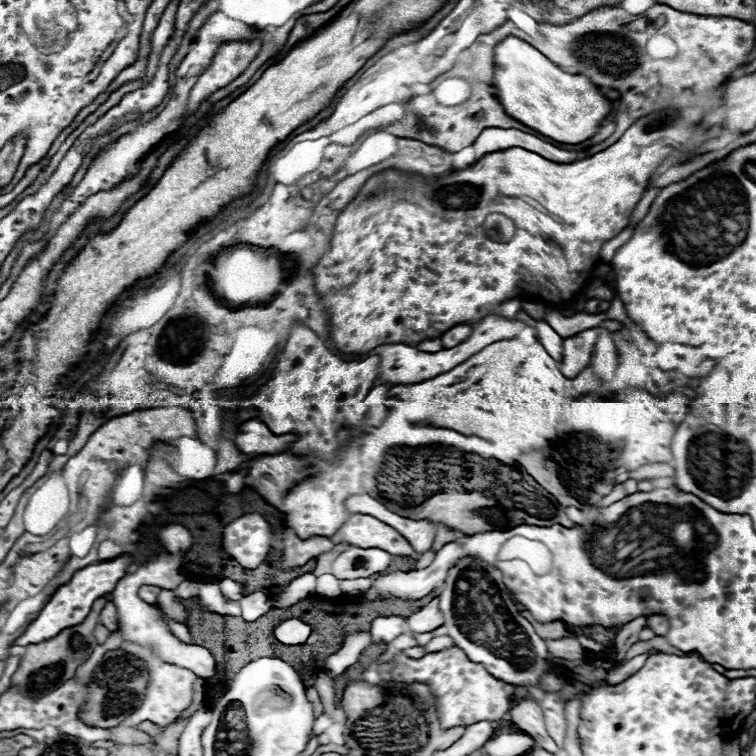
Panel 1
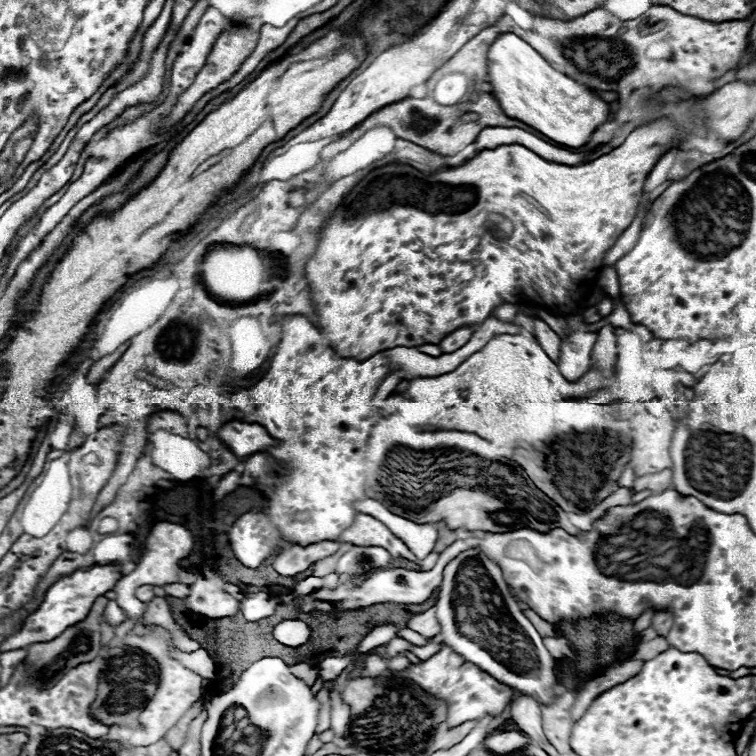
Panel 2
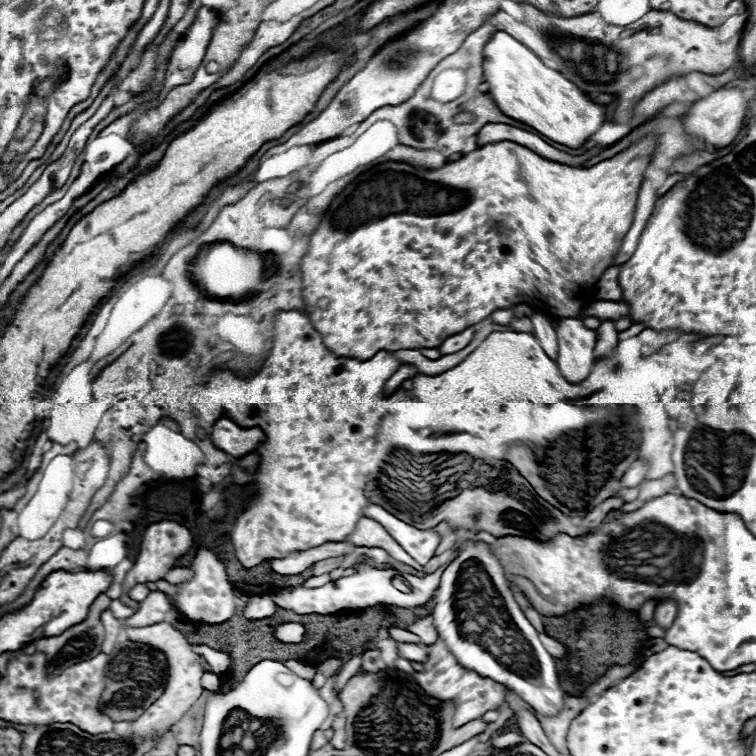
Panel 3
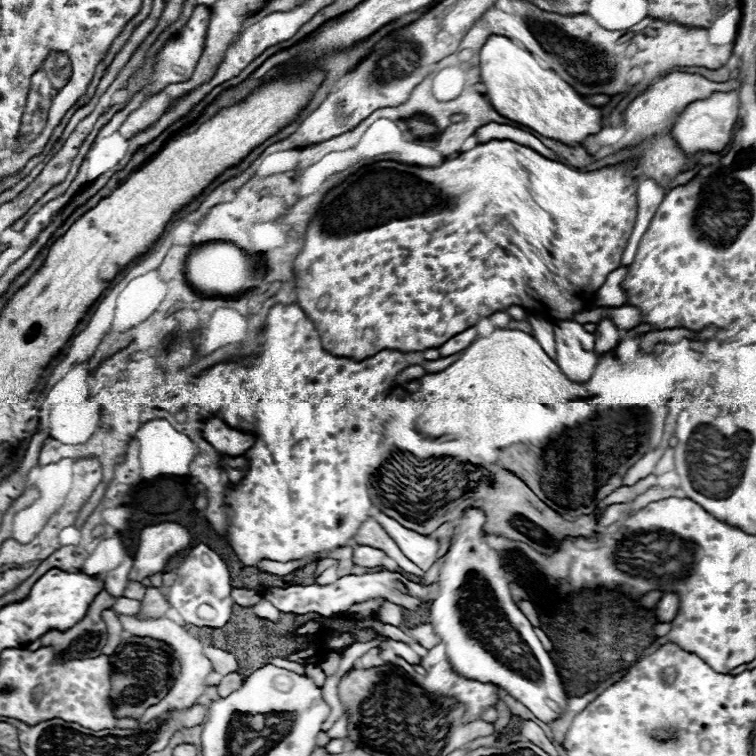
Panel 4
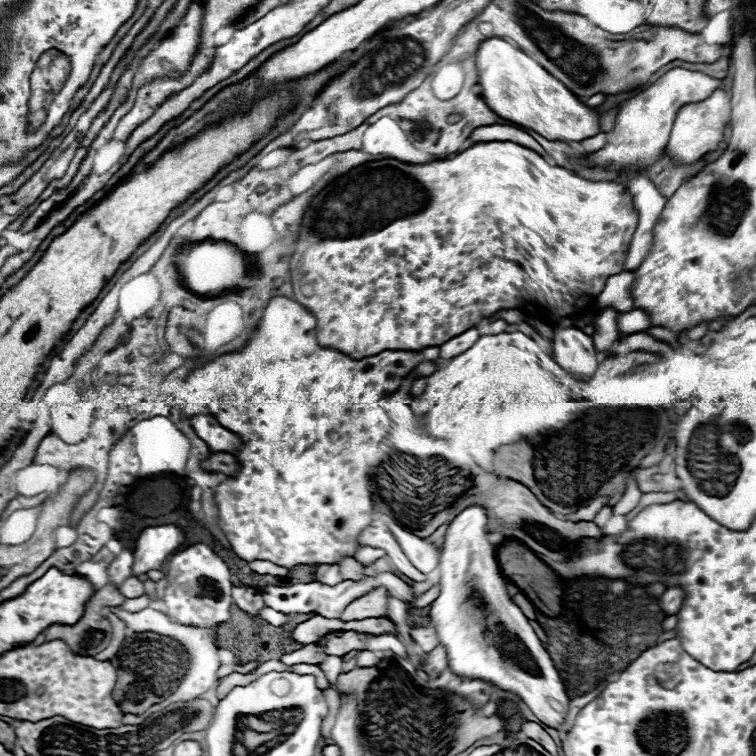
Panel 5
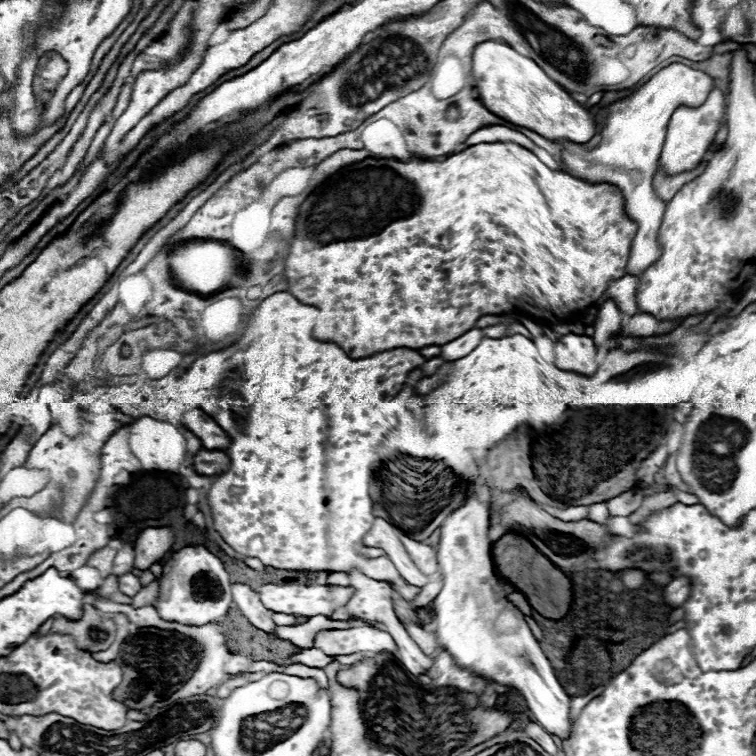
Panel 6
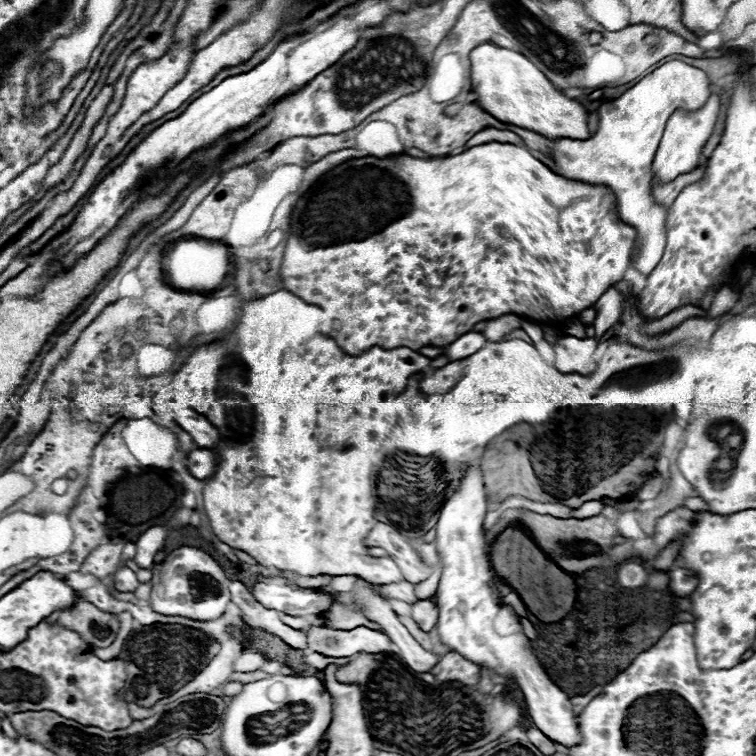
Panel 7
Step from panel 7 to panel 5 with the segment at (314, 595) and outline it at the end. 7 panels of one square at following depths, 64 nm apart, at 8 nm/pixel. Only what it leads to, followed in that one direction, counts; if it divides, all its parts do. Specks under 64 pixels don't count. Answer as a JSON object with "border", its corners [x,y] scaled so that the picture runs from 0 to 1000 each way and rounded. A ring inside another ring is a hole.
{"border":[[[503,759],[497,765],[484,765],[479,770],[466,770],[466,767],[455,767],[444,775],[434,775],[434,772],[423,772],[423,770],[410,770],[410,772],[384,772],[384,775],[349,775],[347,778],[347,791],[349,799],[365,810],[373,812],[426,812],[426,815],[439,815],[447,817],[452,812],[452,807],[468,794],[476,791],[479,786],[484,786],[489,778],[495,775],[511,775],[516,788],[524,788],[529,794],[548,794],[540,783],[540,772],[532,770],[529,765],[519,762],[519,759]]]}

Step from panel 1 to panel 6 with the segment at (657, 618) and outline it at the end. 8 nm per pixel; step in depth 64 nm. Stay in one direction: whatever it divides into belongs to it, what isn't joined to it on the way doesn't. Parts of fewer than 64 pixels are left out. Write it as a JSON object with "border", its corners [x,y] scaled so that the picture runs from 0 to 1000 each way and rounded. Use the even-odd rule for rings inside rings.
{"border":[[[894,762],[878,778],[878,794],[894,804],[910,794],[913,780],[915,780],[915,770],[907,762]]]}

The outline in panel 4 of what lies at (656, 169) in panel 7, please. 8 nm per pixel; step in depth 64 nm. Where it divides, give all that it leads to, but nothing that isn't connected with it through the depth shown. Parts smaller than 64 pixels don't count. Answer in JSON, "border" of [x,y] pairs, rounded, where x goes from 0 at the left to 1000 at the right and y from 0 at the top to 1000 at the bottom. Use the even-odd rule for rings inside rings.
{"border":[[[944,122],[939,130],[921,132],[902,146],[902,151],[897,153],[889,169],[889,183],[894,185],[894,190],[899,190],[899,198],[907,206],[918,206],[923,201],[952,201],[966,188],[974,153],[976,153],[976,124]]]}

